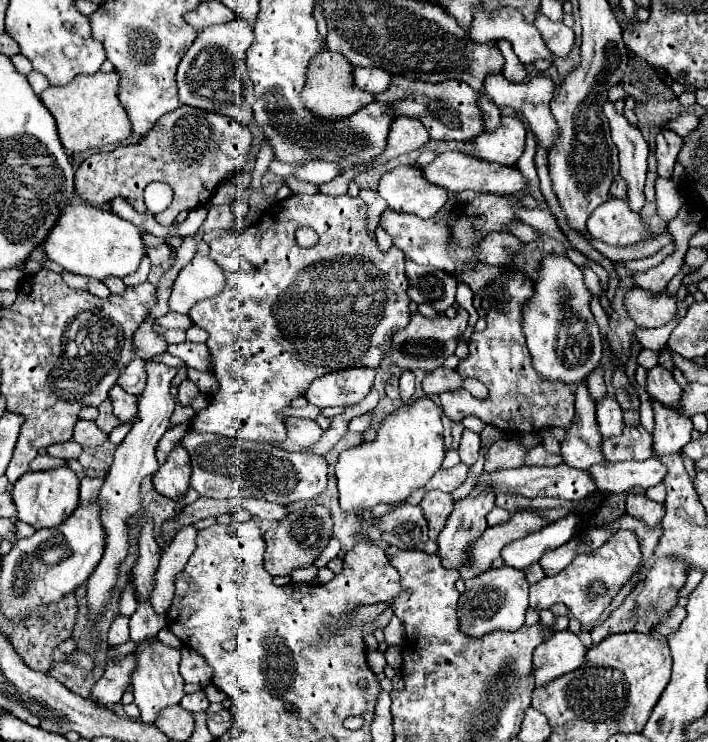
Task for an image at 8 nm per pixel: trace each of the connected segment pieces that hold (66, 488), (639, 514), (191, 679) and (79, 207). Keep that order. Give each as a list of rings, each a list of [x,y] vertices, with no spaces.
[[[69,468],[27,472],[17,480],[17,484],[13,484],[13,502],[21,522],[27,522],[37,530],[59,526],[73,514],[79,504],[79,478]]]
[[[631,494],[625,500],[627,514],[643,520],[649,526],[655,526],[661,522],[661,516],[665,514],[665,504],[663,502],[653,502],[645,494]]]
[[[181,648],[181,662],[179,662],[179,672],[187,684],[199,684],[199,686],[209,686],[213,678],[213,670],[209,664],[205,664],[205,658],[199,652],[193,652],[191,648]]]
[[[69,202],[65,212],[57,218],[53,232],[45,238],[45,244],[41,244],[41,250],[67,272],[103,280],[105,276],[123,278],[133,274],[145,254],[145,244],[141,240],[141,232],[117,214],[85,202]]]

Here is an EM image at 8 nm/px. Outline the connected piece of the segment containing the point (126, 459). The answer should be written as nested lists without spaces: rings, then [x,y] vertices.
[[[147,360],[145,362],[145,372],[147,372],[147,386],[145,390],[137,396],[137,416],[135,422],[131,424],[129,434],[125,436],[125,440],[117,446],[115,456],[113,456],[113,464],[111,470],[105,478],[105,484],[99,492],[99,502],[105,506],[101,520],[103,520],[103,528],[107,534],[107,546],[105,546],[105,554],[99,562],[99,566],[95,568],[95,572],[89,578],[89,586],[87,586],[87,602],[91,608],[93,616],[99,616],[103,612],[105,602],[111,598],[111,588],[117,584],[117,568],[119,564],[125,560],[127,556],[127,526],[125,520],[129,516],[133,516],[139,506],[141,506],[141,496],[139,496],[139,482],[149,476],[155,474],[159,464],[155,458],[155,448],[157,442],[161,440],[161,436],[167,432],[169,428],[169,418],[175,410],[175,400],[169,394],[169,386],[171,380],[175,376],[175,368],[165,366],[161,362],[155,360]]]

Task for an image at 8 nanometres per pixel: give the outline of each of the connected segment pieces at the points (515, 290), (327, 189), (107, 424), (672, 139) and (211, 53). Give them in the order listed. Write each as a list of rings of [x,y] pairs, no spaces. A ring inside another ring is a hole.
[[[513,264],[503,266],[501,274],[497,274],[483,290],[481,290],[481,308],[487,312],[487,328],[483,332],[473,332],[469,338],[469,356],[465,360],[459,360],[459,366],[455,368],[459,376],[465,378],[477,378],[489,388],[489,398],[487,400],[477,400],[473,398],[465,388],[457,388],[451,392],[443,392],[441,398],[441,408],[445,416],[453,422],[461,422],[467,416],[477,416],[483,424],[495,426],[501,432],[533,433],[541,432],[545,428],[561,426],[569,428],[575,416],[575,396],[569,384],[553,382],[553,380],[541,380],[537,372],[533,372],[533,364],[529,360],[529,350],[525,346],[525,338],[521,334],[521,306],[529,300],[533,292],[533,280],[527,272],[515,268]]]
[[[355,168],[355,170],[349,170],[349,172],[345,172],[345,174],[333,178],[331,182],[323,184],[323,186],[319,188],[319,192],[323,192],[323,194],[331,194],[331,196],[345,194],[345,192],[347,192],[347,184],[349,184],[359,172],[365,172],[365,168]]]
[[[109,398],[99,406],[99,416],[97,416],[95,424],[97,424],[103,432],[107,432],[107,434],[119,424],[117,418],[113,416],[113,406],[111,406],[111,400],[109,400]]]
[[[661,130],[655,138],[657,146],[655,146],[655,156],[657,156],[657,174],[661,178],[671,178],[673,176],[673,164],[675,158],[683,146],[683,140],[679,134],[671,132],[671,130]]]
[[[235,16],[229,24],[217,24],[203,28],[191,48],[179,62],[177,70],[177,86],[181,104],[197,106],[203,110],[211,110],[217,114],[231,116],[239,120],[243,126],[249,126],[253,120],[253,84],[249,80],[245,68],[245,52],[253,42],[253,28],[241,16]]]

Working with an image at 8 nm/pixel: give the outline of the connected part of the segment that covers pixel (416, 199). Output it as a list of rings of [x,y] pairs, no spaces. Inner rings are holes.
[[[399,166],[379,180],[379,194],[395,212],[409,212],[421,218],[435,216],[447,202],[449,192],[427,182],[417,166]]]

